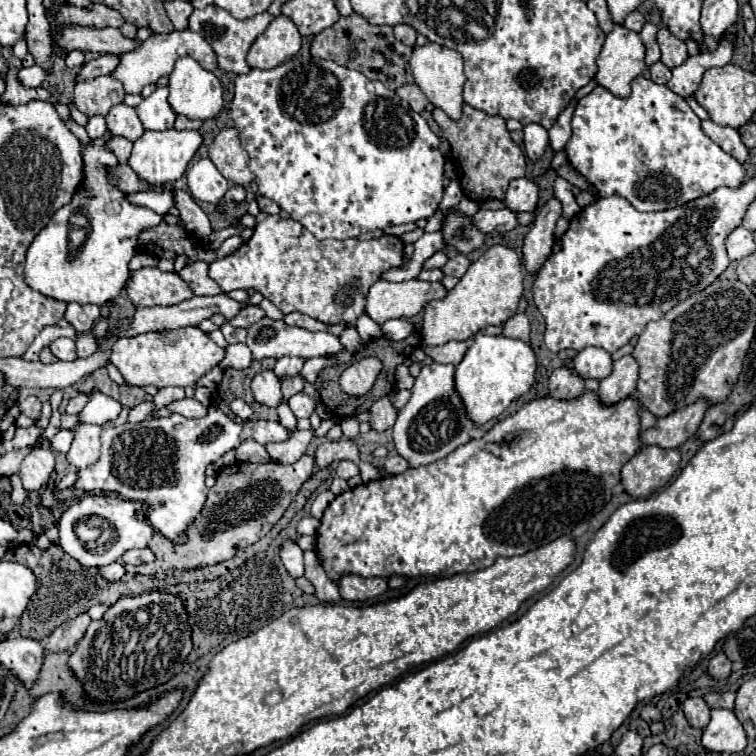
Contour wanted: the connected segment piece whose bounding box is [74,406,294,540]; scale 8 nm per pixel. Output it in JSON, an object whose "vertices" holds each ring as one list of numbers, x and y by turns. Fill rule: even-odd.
{"vertices":[[210,406,208,414,204,418,192,420,192,418,184,418,180,414,170,414,166,418,146,418,138,424,122,424,122,426,108,426,102,430,102,454,100,460,92,466,88,466,86,470,80,470,80,478,74,484,76,488,84,490,84,492,116,492,122,494,122,498,128,500,140,500,148,506,148,520,152,522,154,530,158,530,160,534,164,534,166,538,174,540,180,534,184,534,190,524,194,524,194,520,200,516,206,496,208,496,208,488,204,484,206,478,206,466,216,462,220,456,224,456,226,452,230,452,232,448,236,448,236,444,252,438,260,444,268,444,268,442,282,442,288,440,294,432,284,428,280,422,272,422,272,420,236,420,228,414,224,414,220,408]]}

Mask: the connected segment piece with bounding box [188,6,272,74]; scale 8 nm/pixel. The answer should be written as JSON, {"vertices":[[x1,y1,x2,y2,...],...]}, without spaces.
{"vertices":[[206,6,204,10,194,10,190,14,190,20,188,20,188,28,194,30,194,32,200,32,210,44,212,48,216,50,218,54,218,66,224,70,224,72,234,72,234,74,248,74,250,72,250,66,246,62,246,56,248,56,248,50,252,46,252,42,266,30,266,26,270,24,272,16,268,12,262,12,258,16,252,16,252,18,246,18,246,20,236,20,230,12,218,8,218,16,216,16,216,6]]}

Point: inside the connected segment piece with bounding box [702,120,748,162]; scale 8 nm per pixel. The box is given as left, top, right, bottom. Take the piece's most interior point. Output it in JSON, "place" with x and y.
{"place":[728,139]}

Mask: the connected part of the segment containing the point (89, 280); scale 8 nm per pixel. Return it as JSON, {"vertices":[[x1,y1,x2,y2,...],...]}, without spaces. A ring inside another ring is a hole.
{"vertices":[[106,130,102,138,88,140,88,144,82,146,82,158,84,158,84,178,74,192,72,200,64,204,60,210,54,212,52,220,36,234,32,240,28,254,26,254,26,268,24,268,24,278,28,286,40,294,52,296,56,300,64,302,78,302,78,304,104,304,114,300,120,290,126,286,130,278,128,262,132,256,138,252,138,236,144,230,150,230,162,222,162,216,144,208,136,206,126,200,126,194,108,180,110,168,118,166,118,158,114,156,112,150,106,148,108,140,112,138,112,132],[80,232,80,242,72,242,72,234]]}

